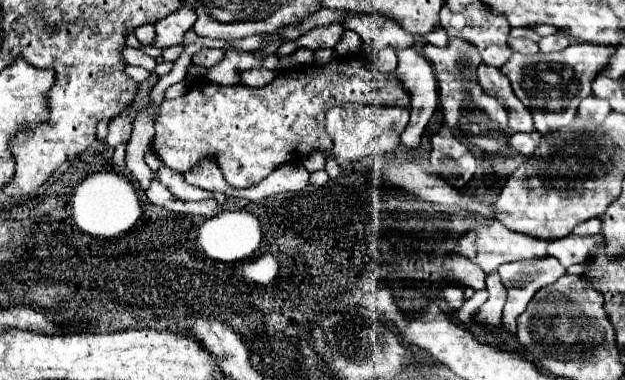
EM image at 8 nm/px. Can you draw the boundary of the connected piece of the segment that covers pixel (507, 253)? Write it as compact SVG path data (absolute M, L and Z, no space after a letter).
M489 219L487 225L479 225L473 231L465 233L459 237L457 247L455 247L455 255L467 257L473 263L477 263L485 273L497 269L503 263L509 261L521 261L521 259L533 259L533 257L545 257L547 255L547 245L549 241L539 241L535 237L527 237L523 233L511 233L501 221Z

